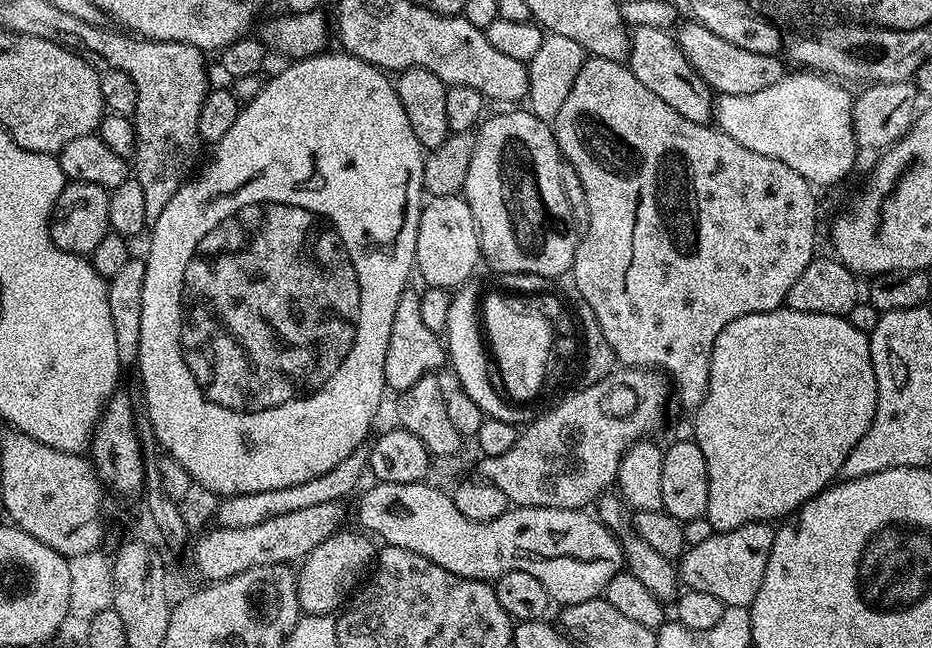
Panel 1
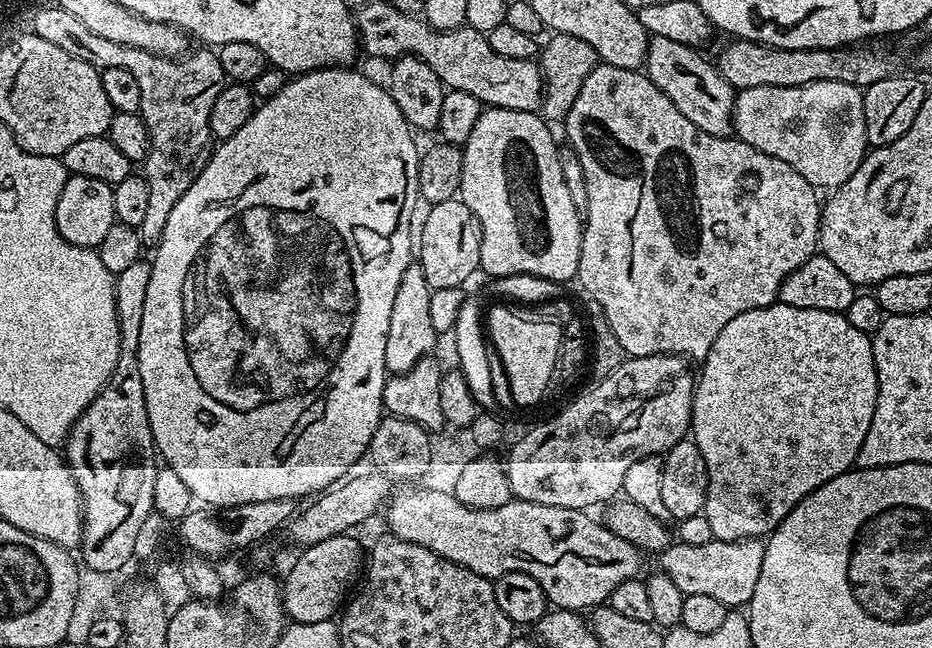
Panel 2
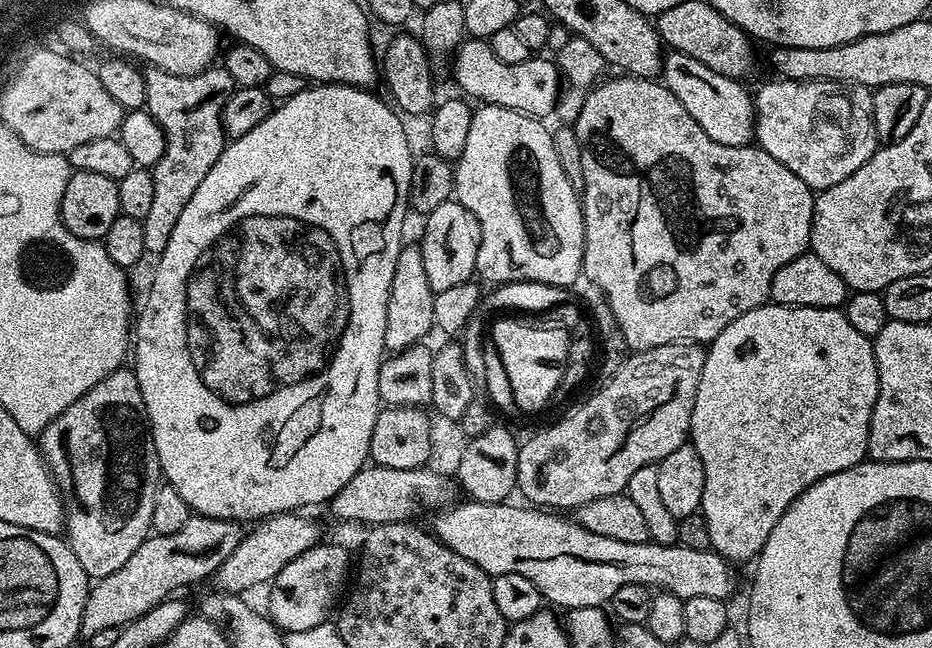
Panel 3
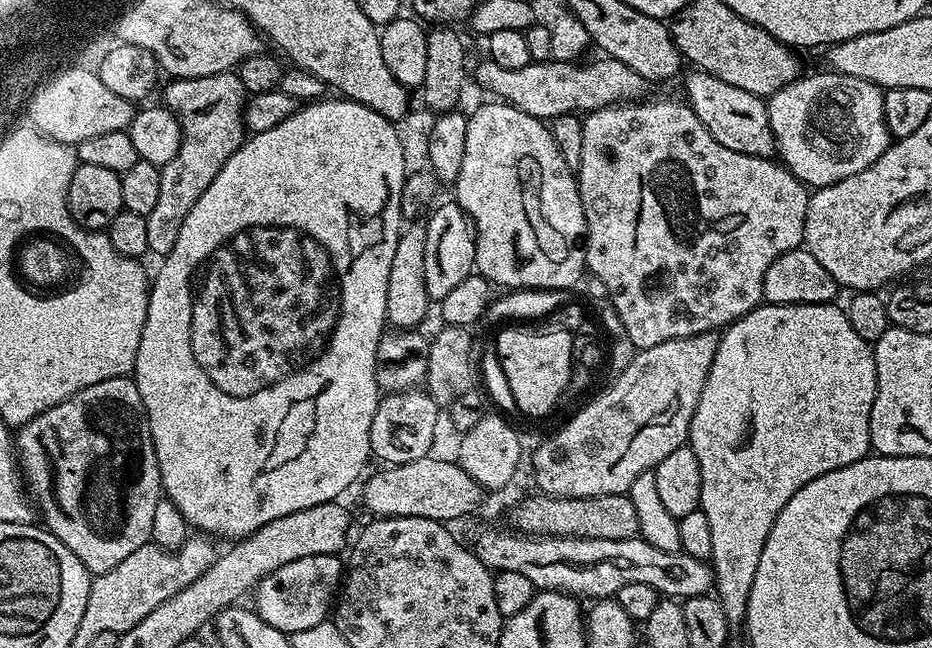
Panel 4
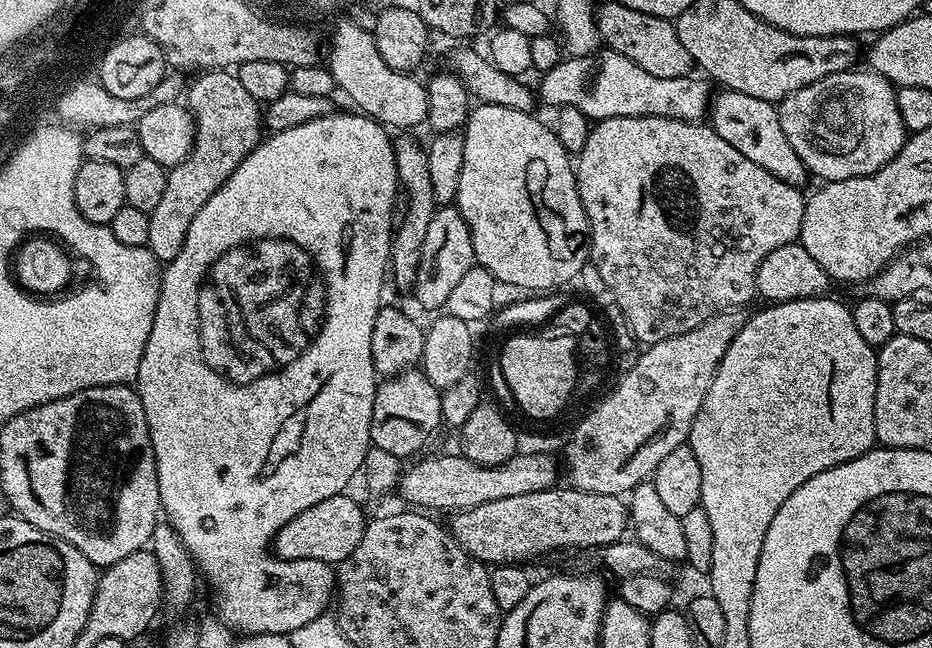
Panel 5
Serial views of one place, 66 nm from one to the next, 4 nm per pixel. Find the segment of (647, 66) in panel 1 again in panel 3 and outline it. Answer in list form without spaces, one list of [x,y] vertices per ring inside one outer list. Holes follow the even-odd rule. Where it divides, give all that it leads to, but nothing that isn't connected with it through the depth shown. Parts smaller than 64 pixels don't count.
[[[669,51],[664,57],[662,82],[686,106],[686,114],[722,146],[743,148],[753,143],[756,135],[756,101],[734,76],[723,76],[710,66],[702,66],[698,58],[690,58],[681,52]]]

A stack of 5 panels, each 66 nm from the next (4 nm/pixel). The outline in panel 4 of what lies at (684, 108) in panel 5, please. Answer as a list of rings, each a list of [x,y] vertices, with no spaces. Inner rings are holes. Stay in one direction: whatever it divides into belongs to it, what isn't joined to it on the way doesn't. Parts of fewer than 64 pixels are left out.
[[[484,58],[476,72],[474,68],[474,80],[476,76],[477,82],[486,91],[493,92],[497,101],[513,104],[526,114],[545,122],[577,110],[587,114],[599,108],[609,108],[612,104],[636,102],[645,95],[643,92],[650,88],[649,81],[644,80],[642,74],[634,74],[630,66],[617,60],[599,59],[593,64],[550,59],[527,64],[522,66],[522,70],[506,70],[498,66],[498,62]]]

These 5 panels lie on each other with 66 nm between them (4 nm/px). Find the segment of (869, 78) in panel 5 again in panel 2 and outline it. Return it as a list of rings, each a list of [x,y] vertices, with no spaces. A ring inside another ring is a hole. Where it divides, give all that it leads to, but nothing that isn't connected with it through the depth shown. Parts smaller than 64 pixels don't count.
[[[810,82],[806,86],[786,86],[785,88],[782,86],[754,86],[753,88],[741,88],[736,92],[734,132],[739,139],[746,141],[750,146],[754,146],[758,150],[762,150],[774,158],[782,158],[782,162],[794,166],[794,170],[798,170],[798,174],[802,174],[802,178],[806,178],[806,182],[810,182],[813,188],[817,190],[823,190],[823,188],[835,190],[840,188],[842,182],[846,182],[846,178],[850,178],[850,174],[854,174],[854,170],[858,170],[858,166],[863,162],[864,157],[870,148],[868,139],[866,138],[863,91],[861,91],[857,85],[847,84],[846,82]]]

